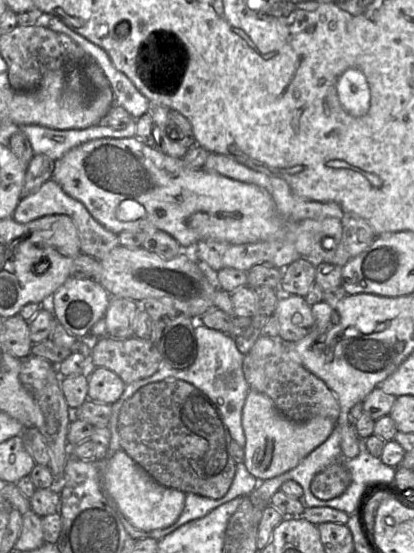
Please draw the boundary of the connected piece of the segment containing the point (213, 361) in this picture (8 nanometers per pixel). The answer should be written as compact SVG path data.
M196 323L194 329L197 343L197 356L190 367L178 370L162 365L152 376L131 384L126 384L124 392L116 402L120 403L121 409L125 401L137 390L150 383L163 380L186 381L205 393L216 405L224 424L230 432L231 438L244 450L246 438L241 419L245 400L250 390L242 368L245 355L243 355L236 347L235 338L227 333L207 328L201 323Z

